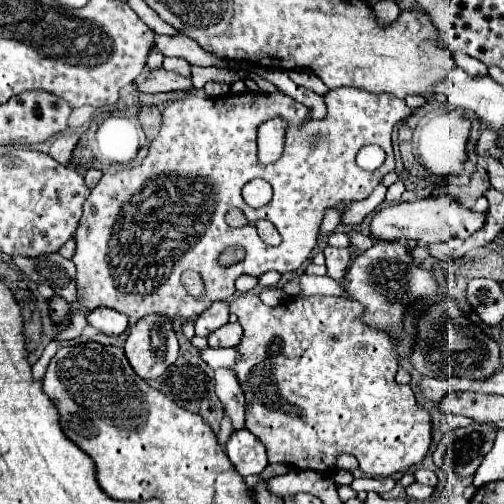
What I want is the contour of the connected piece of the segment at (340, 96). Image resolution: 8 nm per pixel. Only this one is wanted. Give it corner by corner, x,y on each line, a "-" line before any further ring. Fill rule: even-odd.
338,88
338,90
330,90
330,92
324,96
324,102
326,102
326,108
328,108
326,118
322,118
322,120
308,120
306,124
304,124
304,118
306,118
306,114
308,114
306,106
300,104
300,102
296,102
296,100
290,98
290,96
282,94
282,92
274,92
274,94
260,94
260,92
254,94
254,92
246,92
246,94
228,94
228,96
216,96
216,98
212,98
212,96
204,94
204,92
188,92
184,98
180,98
180,100
176,100
176,102
168,104
168,106
162,110
164,124
162,124
162,128
160,128
160,134
158,134
158,138
152,142
152,146
150,146
148,156
144,158
144,162
142,162
140,166
128,168
128,170
120,170
118,174
104,174
102,180
92,188
92,192
90,192
86,204
84,204
84,214
82,214
80,226
78,226
76,236
74,236
74,240
76,240
76,254
74,254
72,260
74,260
76,270
78,270
78,272
76,272
78,298
80,298
80,302
88,308
88,312
94,310
94,308
98,308
98,306
108,306
108,308
114,308
114,310
126,314
132,322
136,322
136,320
140,320
142,316
148,316
148,314
164,314
164,316
170,316
170,318
188,320
188,318
196,318
198,314
202,314
214,300
226,300
226,298
230,298
230,296
234,294
234,282
236,282
236,278
242,276
242,274
262,276
262,274
268,272
268,270
276,270
276,272
280,272
280,274
296,272
296,270
310,258
310,252
312,252
312,248
316,246
318,228
320,228
320,224
322,224
322,218
324,218
324,214
326,214
326,210
336,208
336,206
342,204
342,202
358,202
358,200
368,198
368,196
372,194
372,190
380,184
380,180
382,180
388,172
394,170
394,152
392,152
390,136
392,136
394,126
396,126
398,122
406,120
406,118
412,114
412,110
406,106
406,102
404,102
402,98
390,96
390,94
384,94
384,92
382,92
382,94
372,94
372,92
366,92
366,90
362,90
362,88
-
278,116
280,116
282,120
286,120
284,152
282,152
282,156
280,156
276,162
264,166
264,164
260,164
260,160
258,160
258,144
256,144
258,126
264,124
266,120
278,118
-
366,144
376,144
376,146
380,146
380,148
386,152
386,162
384,162
378,170
368,172
368,170
358,168
358,164
356,164
356,154
358,154
358,150
360,150
362,146
366,146
-
252,178
264,178
264,180
268,180
268,182
272,184
274,196
272,196
272,200
270,200
266,206
262,206
262,208
250,208
250,206
242,200
242,186
244,186
246,182
250,182
-
230,208
240,208
240,210
244,210
244,214
246,214
246,218
248,218
250,222
254,222
254,220
258,220
258,218
270,220
270,222
278,228
278,232
282,234
282,244
276,246
276,248
264,244
264,242
260,240
260,236
256,234
256,228
254,228
254,226
230,228
230,226
226,224
226,220
224,220
224,216
226,216
226,212
228,212
-
228,246
242,246
242,248
246,250
246,258
244,258
240,264
234,264
234,266
230,266
230,268
224,268
224,266
218,264
218,256
220,256
-
188,268
198,270
200,276
202,276
202,282
204,282
204,296
202,296
202,298
194,298
192,294
188,294
186,290
182,290
180,274
182,274
184,270
188,270

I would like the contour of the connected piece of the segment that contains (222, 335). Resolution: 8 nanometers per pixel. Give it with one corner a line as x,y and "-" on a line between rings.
228,322
208,336
208,344
212,348
234,348
240,342
240,338
242,338
242,326

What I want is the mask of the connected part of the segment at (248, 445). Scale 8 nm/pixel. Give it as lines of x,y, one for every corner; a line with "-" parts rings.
246,428
234,432
234,436
230,436
230,440
226,442
224,450
238,474
242,476
260,474
268,464
264,444

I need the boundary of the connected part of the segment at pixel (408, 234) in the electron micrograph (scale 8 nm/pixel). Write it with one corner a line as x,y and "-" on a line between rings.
444,194
438,198
430,196
414,202
398,202
394,206
386,206
372,218
370,230
376,240
390,240
390,242
414,240
430,244
430,242
446,242
452,238
464,240
474,232
478,232
484,224
486,224
486,212
474,212
470,208
464,208
452,194

